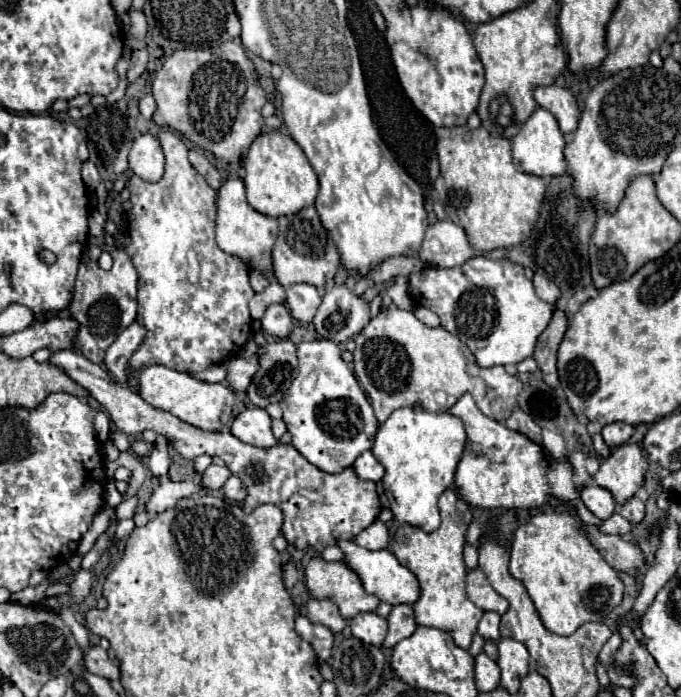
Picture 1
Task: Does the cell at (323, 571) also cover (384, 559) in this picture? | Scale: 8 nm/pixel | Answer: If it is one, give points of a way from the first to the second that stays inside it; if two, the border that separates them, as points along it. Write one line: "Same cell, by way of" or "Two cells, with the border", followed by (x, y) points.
Two cells, with the border (342, 561), (352, 572), (358, 575), (358, 578), (360, 578), (364, 585), (364, 590), (368, 594), (377, 596), (381, 601)

